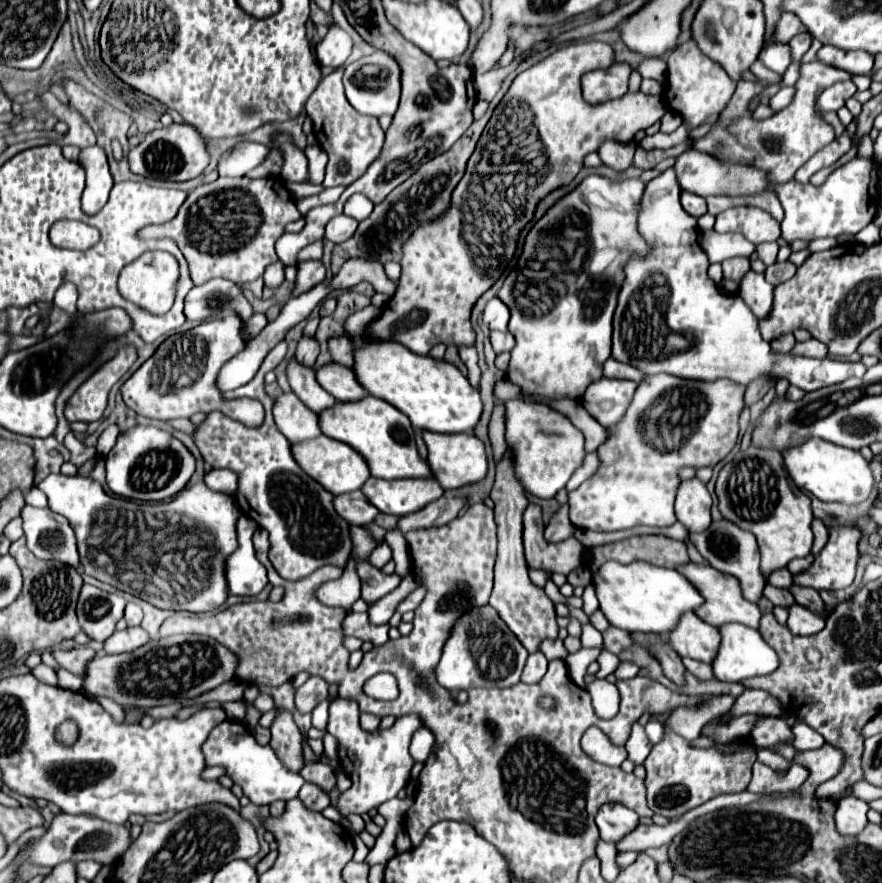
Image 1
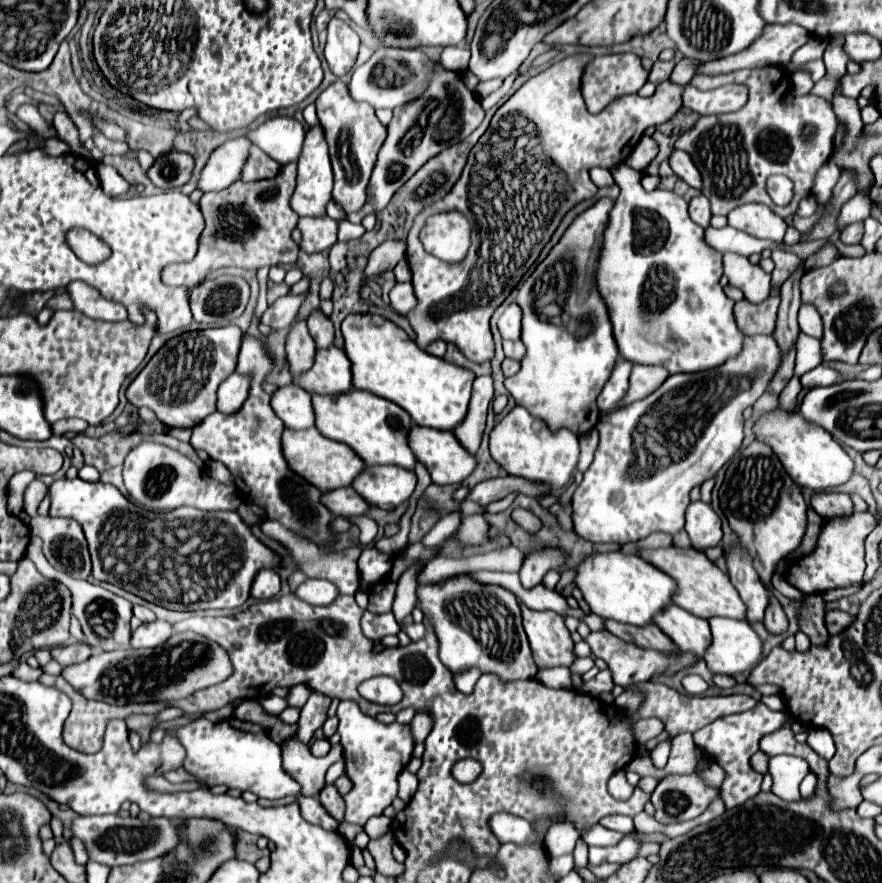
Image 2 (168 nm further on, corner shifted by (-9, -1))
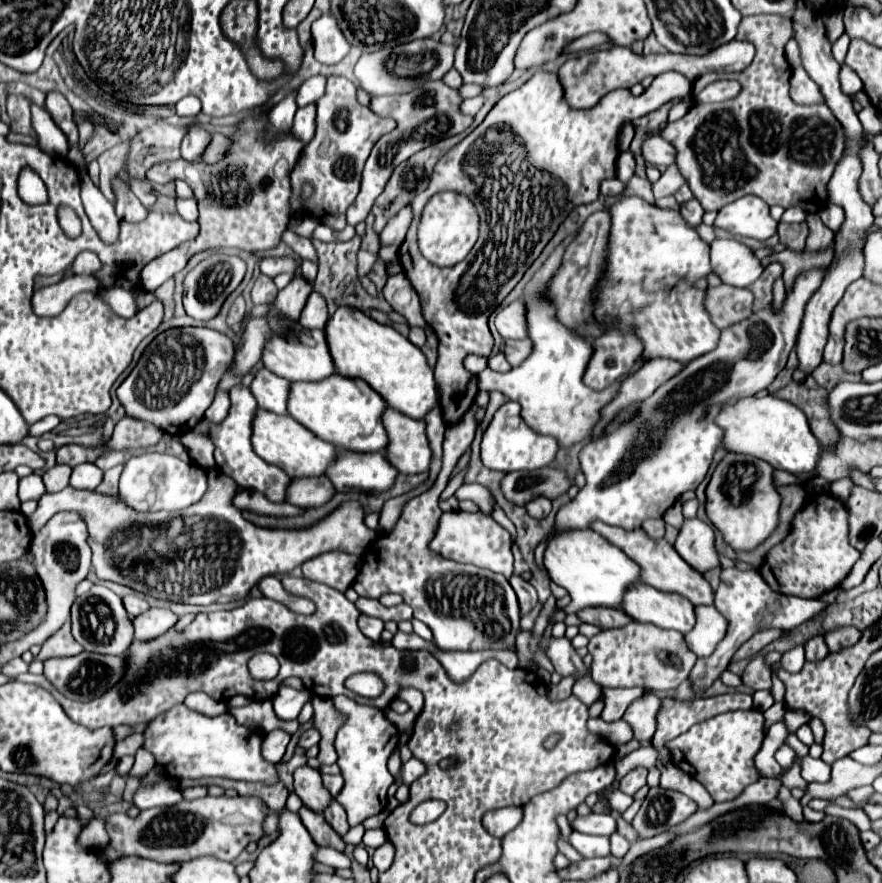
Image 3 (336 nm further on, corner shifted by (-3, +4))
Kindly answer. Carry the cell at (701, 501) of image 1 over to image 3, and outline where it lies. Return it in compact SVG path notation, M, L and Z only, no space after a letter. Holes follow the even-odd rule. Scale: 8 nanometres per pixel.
M699 517L683 521L683 527L675 541L675 549L691 567L701 573L719 565L719 557L715 551L715 529Z

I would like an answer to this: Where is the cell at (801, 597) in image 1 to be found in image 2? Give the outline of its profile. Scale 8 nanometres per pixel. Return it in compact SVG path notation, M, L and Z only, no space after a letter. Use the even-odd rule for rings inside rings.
M829 610L825 614L825 624L827 624L827 630L831 636L843 632L845 628L849 628L853 622L853 616L847 614L847 612L839 612L839 610Z

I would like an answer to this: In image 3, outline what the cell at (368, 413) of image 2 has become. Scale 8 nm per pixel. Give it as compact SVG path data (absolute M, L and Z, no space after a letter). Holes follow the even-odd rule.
M333 375L321 383L291 383L289 415L313 431L323 441L329 441L339 451L355 453L385 453L389 445L387 431L381 423L381 415L387 411L387 403L361 379L347 379Z

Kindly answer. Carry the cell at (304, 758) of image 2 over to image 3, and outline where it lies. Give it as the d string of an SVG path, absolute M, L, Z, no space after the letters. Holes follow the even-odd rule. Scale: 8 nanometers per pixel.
M303 765L303 767L297 767L295 773L293 773L293 779L295 779L295 793L299 795L299 799L313 811L321 813L329 801L333 799L331 793L323 787L321 783L321 773L309 765Z

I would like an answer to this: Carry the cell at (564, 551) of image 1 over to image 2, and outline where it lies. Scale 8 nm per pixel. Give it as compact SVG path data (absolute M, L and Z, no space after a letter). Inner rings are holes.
M541 548L541 550L533 550L531 554L527 554L521 570L519 570L519 578L523 588L533 588L537 586L545 572L557 568L563 564L563 552L559 548Z

